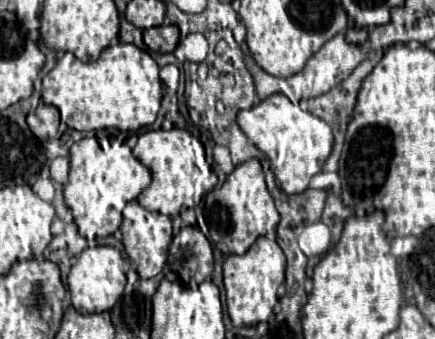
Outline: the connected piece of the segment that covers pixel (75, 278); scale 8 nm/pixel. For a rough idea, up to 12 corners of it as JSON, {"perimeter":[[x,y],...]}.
{"perimeter":[[115,247],[85,249],[67,277],[79,313],[109,311],[125,289]]}

